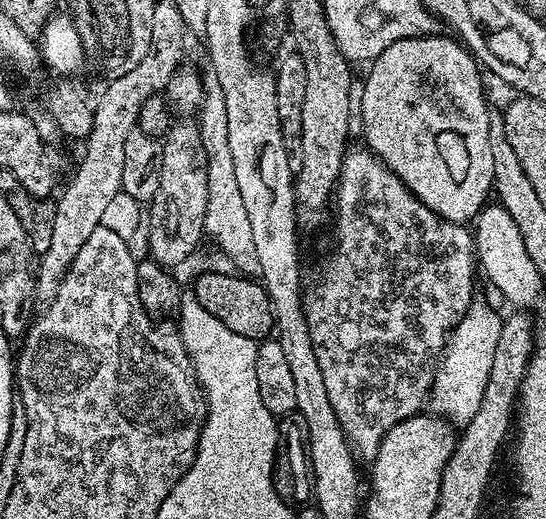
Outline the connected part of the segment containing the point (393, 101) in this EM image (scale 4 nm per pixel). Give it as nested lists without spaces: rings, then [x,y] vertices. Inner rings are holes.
[[[436,35],[433,37],[410,37],[409,39],[401,39],[397,43],[389,43],[389,47],[385,47],[385,51],[381,51],[381,55],[377,55],[377,59],[370,62],[367,73],[367,82],[363,85],[363,94],[357,97],[357,117],[363,120],[363,137],[366,148],[370,149],[389,167],[389,171],[393,171],[393,175],[397,175],[397,179],[401,179],[401,183],[405,183],[405,187],[409,187],[409,191],[417,199],[421,199],[421,203],[425,203],[425,207],[429,207],[429,211],[433,211],[437,215],[441,215],[447,221],[457,221],[460,223],[470,222],[478,217],[484,205],[488,204],[489,194],[493,189],[493,151],[489,151],[489,115],[491,109],[487,105],[487,97],[483,94],[483,77],[481,66],[470,52],[454,36]]]

